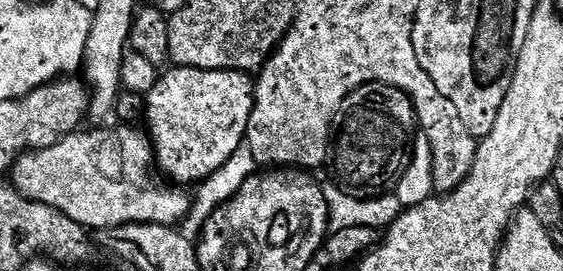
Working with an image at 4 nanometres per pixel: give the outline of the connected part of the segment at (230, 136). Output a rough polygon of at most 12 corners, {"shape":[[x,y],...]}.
{"shape":[[166,69],[145,99],[156,169],[200,184],[246,141],[254,79]]}

